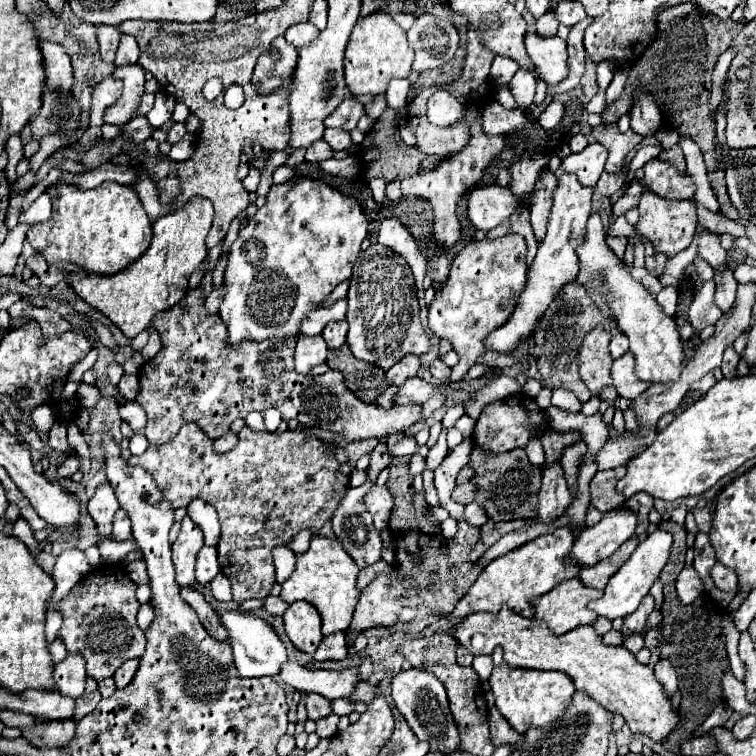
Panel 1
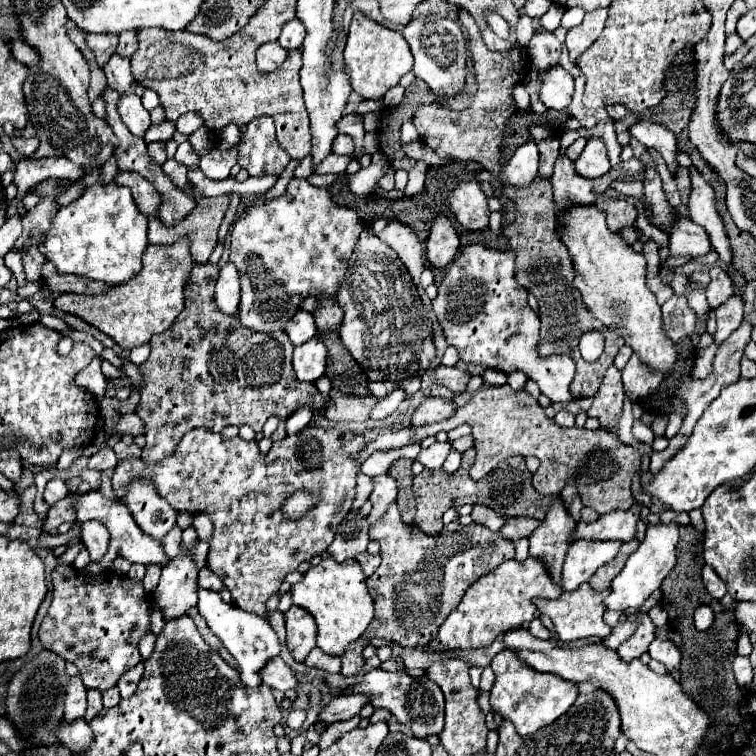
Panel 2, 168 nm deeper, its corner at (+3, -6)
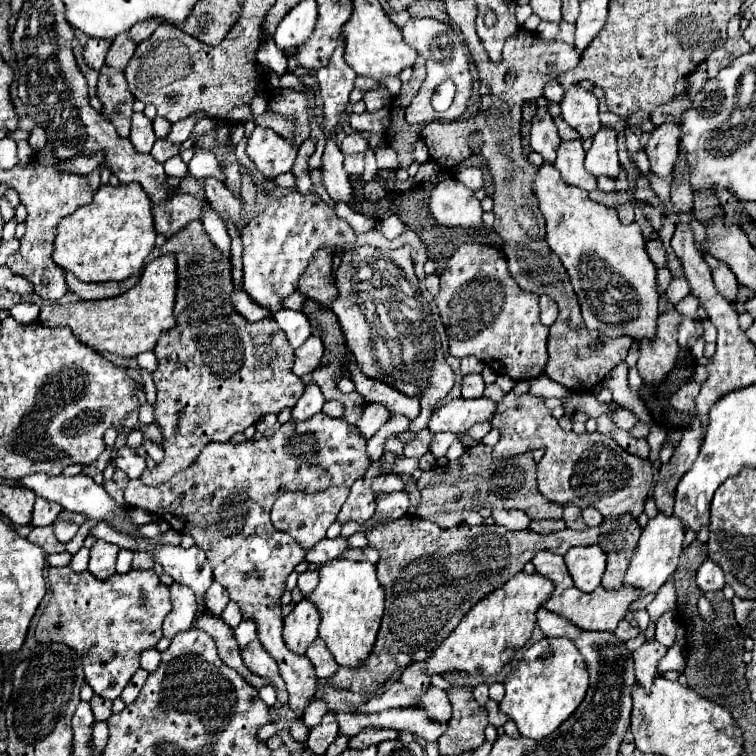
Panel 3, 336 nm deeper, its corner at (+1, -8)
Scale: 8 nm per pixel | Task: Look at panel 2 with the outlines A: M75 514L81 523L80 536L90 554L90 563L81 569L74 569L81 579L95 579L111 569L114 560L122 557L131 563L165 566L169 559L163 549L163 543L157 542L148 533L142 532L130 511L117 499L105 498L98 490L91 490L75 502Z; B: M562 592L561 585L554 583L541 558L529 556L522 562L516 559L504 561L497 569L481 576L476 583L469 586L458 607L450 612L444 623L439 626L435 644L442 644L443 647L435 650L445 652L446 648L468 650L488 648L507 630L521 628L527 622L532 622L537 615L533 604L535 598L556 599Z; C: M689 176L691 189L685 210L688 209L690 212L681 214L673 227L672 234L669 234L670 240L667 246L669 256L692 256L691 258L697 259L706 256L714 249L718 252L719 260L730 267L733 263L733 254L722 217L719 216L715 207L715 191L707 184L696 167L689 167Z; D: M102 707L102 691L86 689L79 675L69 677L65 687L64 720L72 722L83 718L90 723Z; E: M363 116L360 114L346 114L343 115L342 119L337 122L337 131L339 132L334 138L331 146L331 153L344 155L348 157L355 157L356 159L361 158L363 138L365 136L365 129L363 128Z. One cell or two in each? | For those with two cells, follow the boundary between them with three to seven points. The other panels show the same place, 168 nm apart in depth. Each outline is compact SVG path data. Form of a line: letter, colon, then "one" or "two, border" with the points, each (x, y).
A: two, border (81, 523), (90, 518), (97, 519), (109, 534), (106, 550), (99, 559), (91, 561)
B: one
C: two, border (687, 213), (706, 232), (710, 245), (713, 248)
D: two, border (87, 689), (86, 709), (83, 717)
E: two, border (339, 133), (344, 133), (352, 138), (355, 156)

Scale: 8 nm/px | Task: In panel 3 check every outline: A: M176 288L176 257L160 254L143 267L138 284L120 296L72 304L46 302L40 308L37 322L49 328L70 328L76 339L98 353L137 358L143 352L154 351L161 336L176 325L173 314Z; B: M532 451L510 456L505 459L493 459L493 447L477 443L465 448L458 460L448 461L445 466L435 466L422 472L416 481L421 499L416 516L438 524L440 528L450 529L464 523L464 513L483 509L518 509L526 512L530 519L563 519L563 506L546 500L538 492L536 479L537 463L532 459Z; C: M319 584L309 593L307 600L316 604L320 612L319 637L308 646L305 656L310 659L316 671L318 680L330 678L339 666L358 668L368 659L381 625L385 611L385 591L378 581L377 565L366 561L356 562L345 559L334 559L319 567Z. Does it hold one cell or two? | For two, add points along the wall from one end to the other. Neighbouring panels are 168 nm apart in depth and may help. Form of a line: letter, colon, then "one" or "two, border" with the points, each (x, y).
A: one
B: one
C: two, border (319, 636), (328, 651), (339, 665)

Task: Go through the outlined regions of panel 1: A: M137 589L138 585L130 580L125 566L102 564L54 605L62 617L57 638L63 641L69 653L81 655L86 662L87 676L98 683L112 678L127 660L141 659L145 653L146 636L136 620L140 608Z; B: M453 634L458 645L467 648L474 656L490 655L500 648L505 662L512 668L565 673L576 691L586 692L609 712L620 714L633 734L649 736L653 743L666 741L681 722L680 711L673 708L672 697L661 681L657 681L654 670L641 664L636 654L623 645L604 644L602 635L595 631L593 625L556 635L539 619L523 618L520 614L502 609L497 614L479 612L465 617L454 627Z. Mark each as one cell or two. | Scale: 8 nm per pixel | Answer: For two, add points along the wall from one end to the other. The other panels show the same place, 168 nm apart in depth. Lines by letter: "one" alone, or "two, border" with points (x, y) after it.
A: one
B: one

